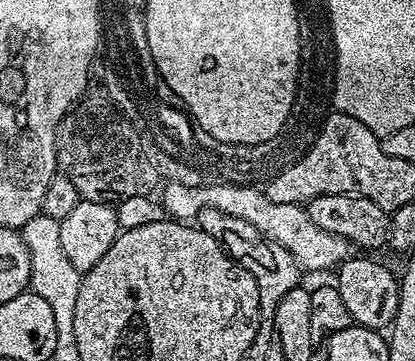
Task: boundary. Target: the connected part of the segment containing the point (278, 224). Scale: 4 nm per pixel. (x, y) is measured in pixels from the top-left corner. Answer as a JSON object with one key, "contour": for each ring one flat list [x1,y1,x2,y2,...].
{"contour":[[168,182,163,190,162,205,169,219,192,220,204,210,217,210,226,212,230,216,238,216,238,220,246,220,246,224,254,224,258,232,282,244,282,248,290,252,290,256,294,258,301,271,328,269,331,271,350,256,350,243,342,236,322,232,322,228,318,228,318,224,310,220,307,209,303,205,274,204,274,200,270,200,263,189,244,185,187,187,186,184]]}

